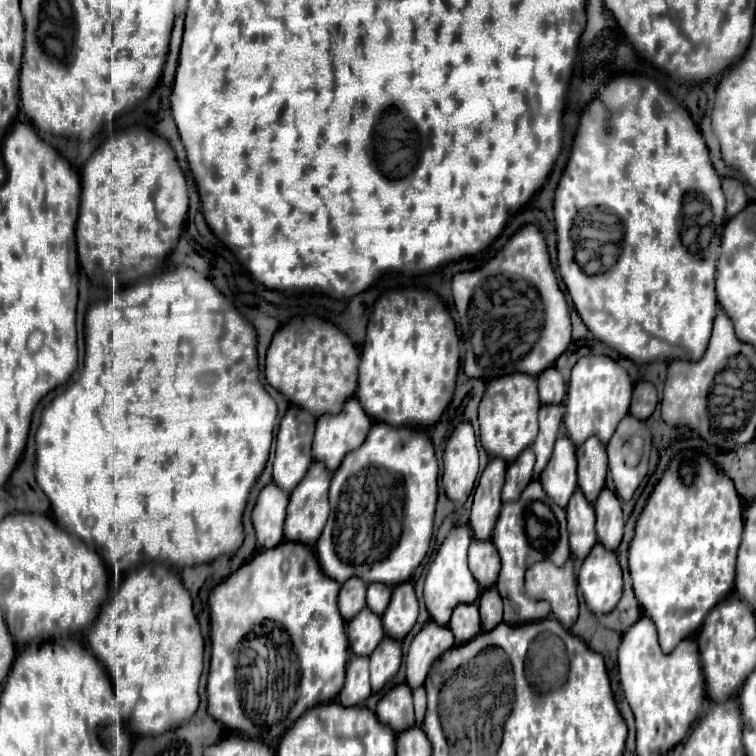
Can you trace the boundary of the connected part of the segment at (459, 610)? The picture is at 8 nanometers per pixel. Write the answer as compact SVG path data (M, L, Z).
M459 604L453 610L453 616L449 620L449 628L455 636L455 644L465 644L473 636L477 636L481 632L477 604Z

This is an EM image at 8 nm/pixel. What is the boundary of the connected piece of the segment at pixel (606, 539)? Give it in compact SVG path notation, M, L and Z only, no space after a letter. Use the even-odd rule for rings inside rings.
M603 488L599 498L595 500L595 514L597 514L597 538L605 548L617 550L623 538L623 512L621 504L609 488Z

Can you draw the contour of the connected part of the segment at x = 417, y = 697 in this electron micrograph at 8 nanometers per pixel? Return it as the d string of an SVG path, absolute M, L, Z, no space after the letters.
M417 686L413 688L413 704L415 704L415 716L417 716L417 724L421 724L423 716L425 716L425 706L427 706L427 694L425 694L425 686Z

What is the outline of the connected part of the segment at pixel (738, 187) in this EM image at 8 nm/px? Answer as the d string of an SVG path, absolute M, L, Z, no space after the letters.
M731 176L723 178L723 188L727 196L727 218L733 218L737 212L741 212L741 208L745 208L747 194L743 190L743 184Z

